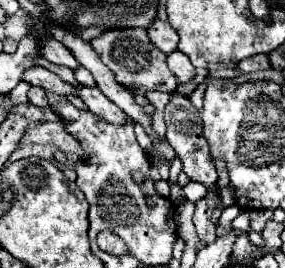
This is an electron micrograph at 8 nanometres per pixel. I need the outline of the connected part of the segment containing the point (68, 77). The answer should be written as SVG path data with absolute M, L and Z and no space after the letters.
M41 58L41 60L37 60L37 64L39 64L39 66L43 66L43 68L47 68L47 70L51 70L51 72L55 72L57 76L61 76L61 80L65 80L65 82L71 82L73 86L79 86L79 82L75 80L75 74L73 74L73 70L69 70L69 68L63 68L63 66L57 66L57 64L51 64L51 62L45 62L43 58Z

